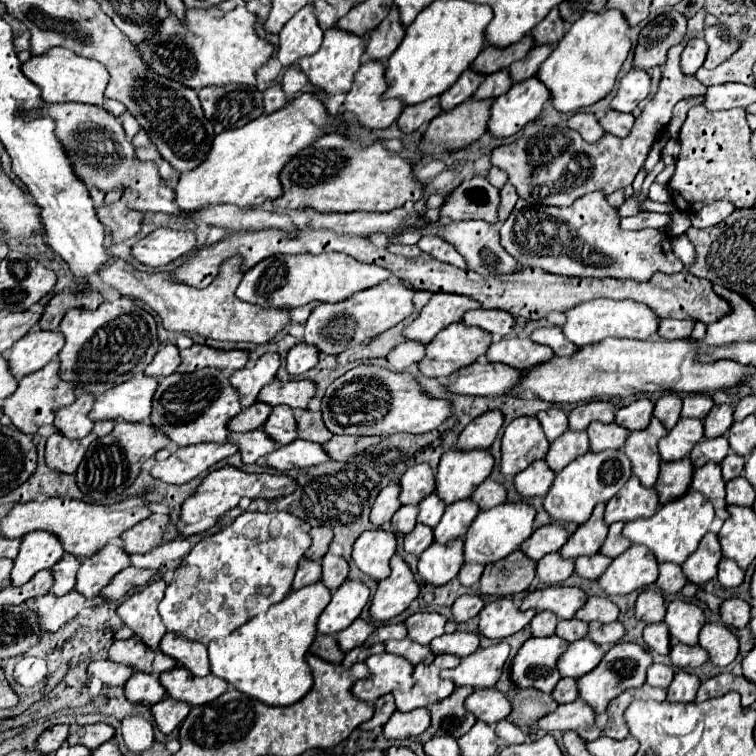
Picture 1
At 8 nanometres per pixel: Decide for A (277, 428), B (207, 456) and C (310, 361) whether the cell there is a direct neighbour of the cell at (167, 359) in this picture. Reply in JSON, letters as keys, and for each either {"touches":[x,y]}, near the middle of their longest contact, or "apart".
{"A":"apart","B":"apart","C":"apart"}

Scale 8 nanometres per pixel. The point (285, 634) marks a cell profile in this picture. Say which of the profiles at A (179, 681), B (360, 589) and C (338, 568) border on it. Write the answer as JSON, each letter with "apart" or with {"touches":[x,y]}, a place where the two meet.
{"A":{"touches":[221,677]},"B":{"touches":[321,612]},"C":{"touches":[326,586]}}

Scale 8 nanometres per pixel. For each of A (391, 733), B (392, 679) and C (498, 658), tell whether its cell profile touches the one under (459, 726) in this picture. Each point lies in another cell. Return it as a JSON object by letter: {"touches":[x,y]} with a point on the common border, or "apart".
{"A":{"touches":[430,716]},"B":"apart","C":{"touches":[464,685]}}

